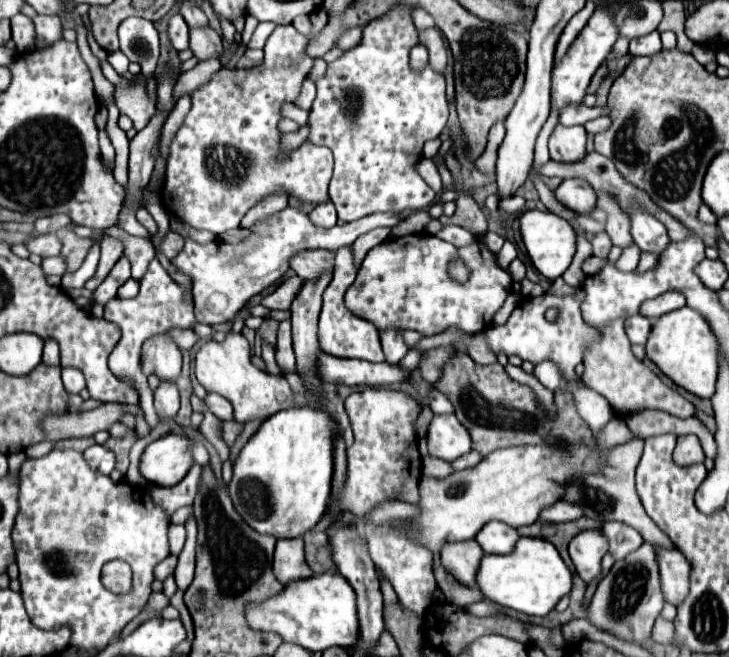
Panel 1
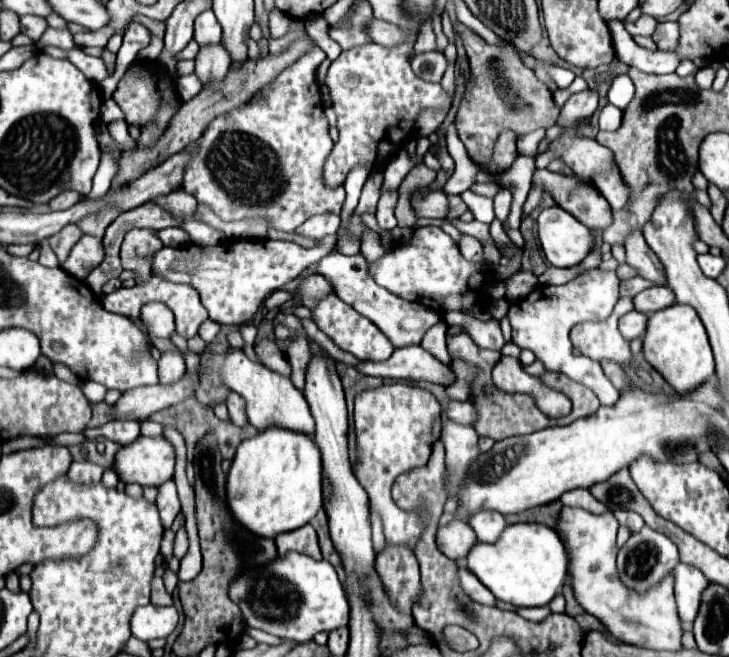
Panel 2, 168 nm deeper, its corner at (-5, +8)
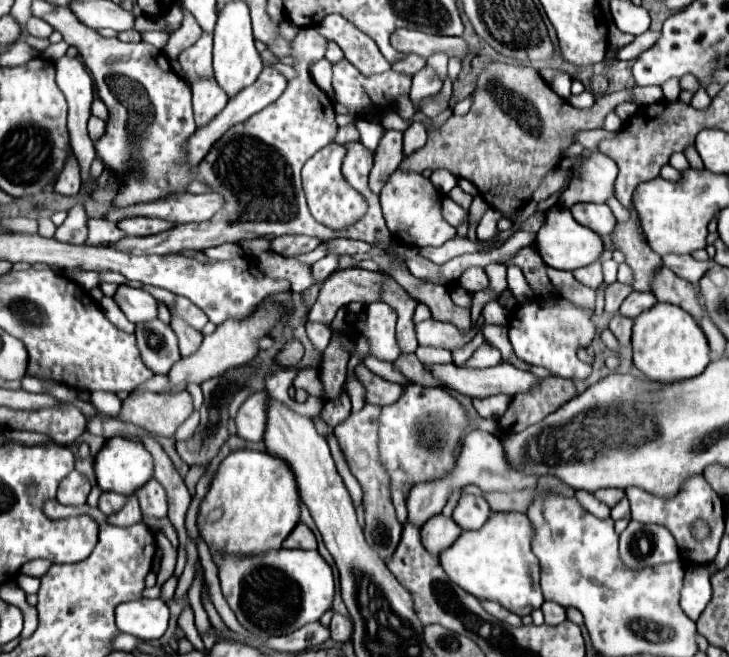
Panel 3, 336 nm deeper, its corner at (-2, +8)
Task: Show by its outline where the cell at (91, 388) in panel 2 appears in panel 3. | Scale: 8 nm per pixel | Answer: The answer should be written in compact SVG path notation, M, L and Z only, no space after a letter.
M92 392L90 400L96 406L96 410L106 412L106 414L118 414L120 406L122 406L120 398L116 394L112 394L112 392Z

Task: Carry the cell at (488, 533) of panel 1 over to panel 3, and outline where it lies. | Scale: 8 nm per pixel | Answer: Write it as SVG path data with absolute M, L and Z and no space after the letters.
M462 494L452 518L462 530L478 530L490 516L490 506L486 504L484 496L472 496L472 494Z

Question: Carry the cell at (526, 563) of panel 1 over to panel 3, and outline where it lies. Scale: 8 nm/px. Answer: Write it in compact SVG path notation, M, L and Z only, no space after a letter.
M492 512L480 530L466 530L458 540L440 552L440 564L454 584L478 600L498 602L502 608L526 616L540 608L540 564L530 546L532 526L522 512Z

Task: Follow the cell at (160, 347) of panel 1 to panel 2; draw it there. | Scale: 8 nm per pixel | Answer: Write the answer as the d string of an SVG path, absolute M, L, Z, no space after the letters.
M161 302L145 304L141 310L141 320L153 338L171 338L175 332L173 312Z

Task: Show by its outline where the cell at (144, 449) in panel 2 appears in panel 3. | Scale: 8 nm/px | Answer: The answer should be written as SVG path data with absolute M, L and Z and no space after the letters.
M114 436L114 438L108 438L104 442L104 446L102 446L102 450L96 454L96 458L94 458L94 474L96 474L96 482L98 482L98 486L102 490L130 496L154 476L152 456L144 448L144 444L140 444L136 440L130 440L130 438Z

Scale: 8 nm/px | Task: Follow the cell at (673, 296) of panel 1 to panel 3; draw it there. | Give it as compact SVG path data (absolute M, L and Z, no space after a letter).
M632 292L620 306L620 314L626 318L636 318L638 314L650 310L656 304L656 296L652 292Z

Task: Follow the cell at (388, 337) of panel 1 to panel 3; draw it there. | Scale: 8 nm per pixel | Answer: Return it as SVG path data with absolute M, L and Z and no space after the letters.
M428 318L420 324L416 324L416 336L420 346L434 346L434 348L446 348L450 352L464 348L472 338L474 332L462 332L460 328L454 328L450 322L440 322L434 318Z

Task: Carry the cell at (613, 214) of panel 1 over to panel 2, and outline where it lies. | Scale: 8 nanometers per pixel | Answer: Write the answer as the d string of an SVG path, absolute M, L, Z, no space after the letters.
M633 228L625 238L625 252L627 252L627 264L639 270L639 276L665 284L665 272L659 262L659 258L651 252L647 246L643 234L639 228Z

